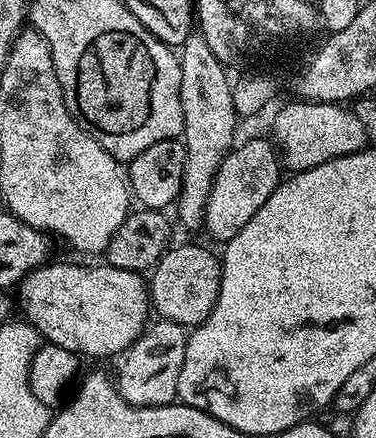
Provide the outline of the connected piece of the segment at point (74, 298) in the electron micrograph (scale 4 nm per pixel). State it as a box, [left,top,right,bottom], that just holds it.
[18,260,150,358]

